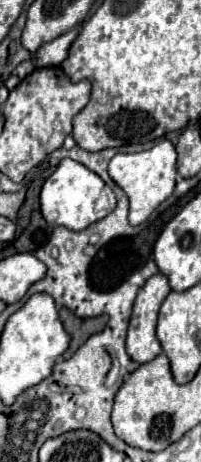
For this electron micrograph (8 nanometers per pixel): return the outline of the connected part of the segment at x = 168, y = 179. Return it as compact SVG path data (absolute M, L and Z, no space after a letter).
M161 141L155 147L139 153L117 153L109 161L109 175L111 179L125 191L129 197L131 209L129 209L129 223L139 225L143 223L151 211L161 205L165 199L171 197L175 189L175 177L177 177L177 167L175 167L175 147L171 141Z

